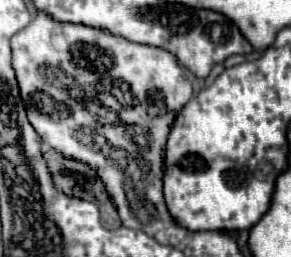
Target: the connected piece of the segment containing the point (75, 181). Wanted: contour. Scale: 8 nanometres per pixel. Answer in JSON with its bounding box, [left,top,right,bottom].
[44,149,120,229]

